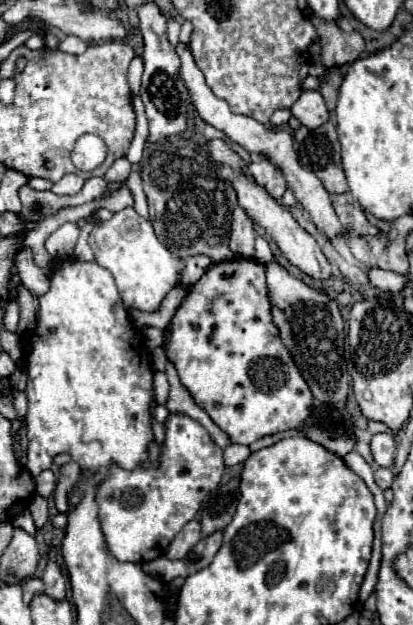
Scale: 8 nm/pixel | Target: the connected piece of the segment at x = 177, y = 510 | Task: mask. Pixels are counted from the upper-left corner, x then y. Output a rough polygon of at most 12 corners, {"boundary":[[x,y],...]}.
{"boundary":[[171,413],[159,469],[97,487],[117,561],[167,551],[219,485],[223,451]]}

